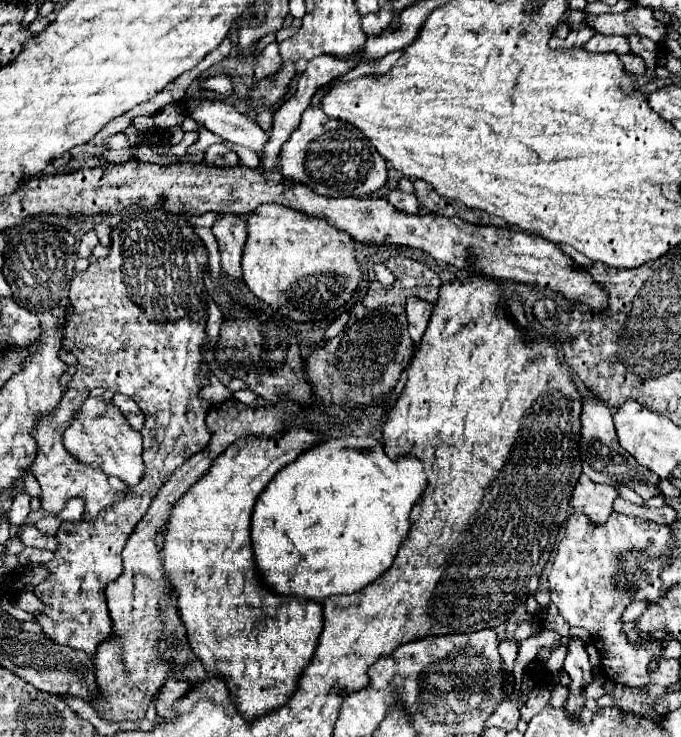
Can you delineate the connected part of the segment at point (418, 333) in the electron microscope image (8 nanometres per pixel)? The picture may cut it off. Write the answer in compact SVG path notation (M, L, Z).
M409 301L407 303L407 319L409 319L409 333L413 339L413 347L417 349L417 345L423 339L423 333L427 329L429 317L433 313L433 303L427 301Z

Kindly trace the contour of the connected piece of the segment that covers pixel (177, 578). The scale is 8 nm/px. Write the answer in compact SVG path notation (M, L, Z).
M293 429L287 435L283 435L281 439L267 439L267 441L247 441L247 445L239 445L239 449L231 449L231 453L223 453L223 457L219 457L219 461L215 461L215 465L209 469L207 477L199 479L173 507L169 523L167 523L167 533L165 533L165 547L163 547L163 567L167 571L167 581L173 589L173 593L177 595L177 611L179 617L183 619L183 625L187 629L187 641L189 647L193 649L195 657L203 663L205 671L209 677L223 677L223 681L227 683L227 689L231 693L231 699L239 711L239 715L247 721L255 721L275 709L281 709L283 705L287 705L287 699L295 693L297 681L303 673L303 669L309 665L313 651L317 647L317 639L321 635L321 627L323 627L323 609L319 603L315 601L303 601L299 597L281 597L275 595L273 591L269 591L267 587L261 585L259 577L257 577L257 569L255 569L255 561L253 561L253 551L251 551L251 513L253 513L253 505L259 497L259 493L267 487L267 483L273 479L273 475L283 469L285 465L289 465L291 461L295 461L295 457L299 457L299 453L303 453L305 449L309 449L315 441L319 441L317 435L313 435L311 431L303 431L303 429Z

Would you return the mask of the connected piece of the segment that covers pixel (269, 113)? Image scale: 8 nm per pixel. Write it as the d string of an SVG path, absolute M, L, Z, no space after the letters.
M261 107L259 113L257 113L257 123L259 123L263 129L271 129L276 110L278 110L278 108L268 109L267 107Z

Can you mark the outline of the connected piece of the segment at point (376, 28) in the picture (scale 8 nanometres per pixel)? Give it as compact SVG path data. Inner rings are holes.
M387 1L387 5L379 13L375 13L375 15L371 13L371 15L367 15L367 17L361 19L361 29L369 37L371 35L379 35L391 23L391 17L393 17L393 13L391 13L391 1Z

